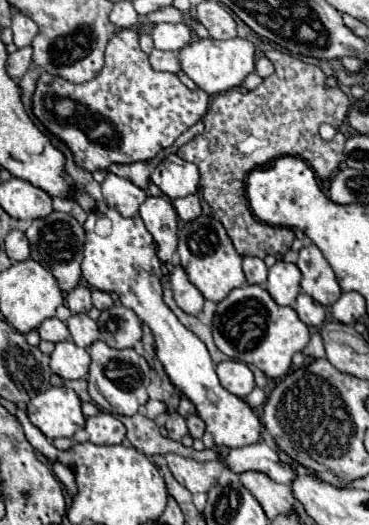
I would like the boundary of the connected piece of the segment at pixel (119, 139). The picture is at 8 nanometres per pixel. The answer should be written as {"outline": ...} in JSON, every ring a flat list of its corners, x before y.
{"outline":[[133,29,115,33,105,51,105,65,95,79,73,85,61,77,41,73,33,93,33,115,71,149,75,165,91,173,107,171,111,163,135,163,155,157,195,125,207,105,209,95,205,91,187,89,177,75,149,67]]}

